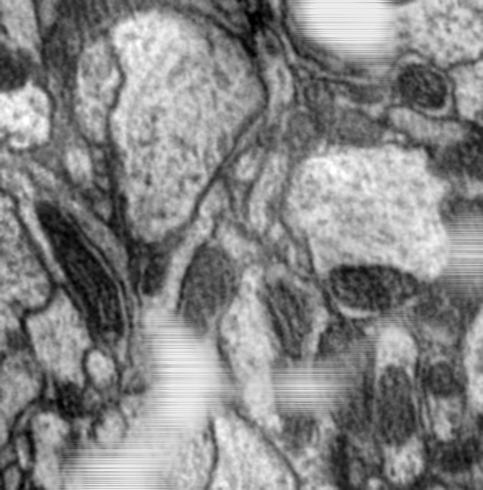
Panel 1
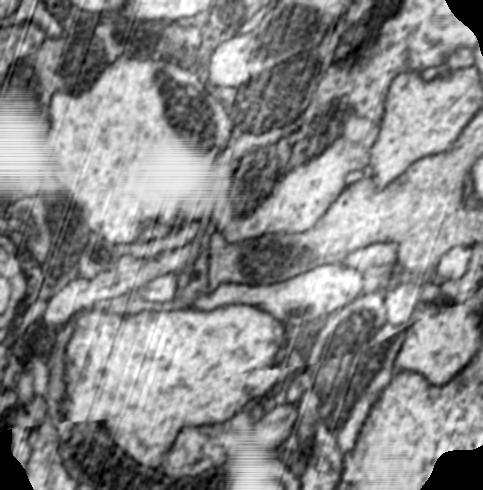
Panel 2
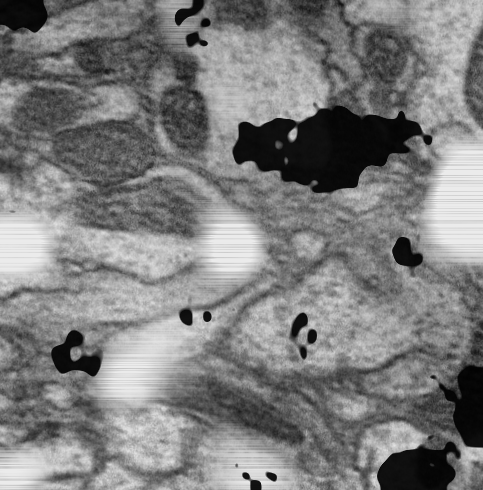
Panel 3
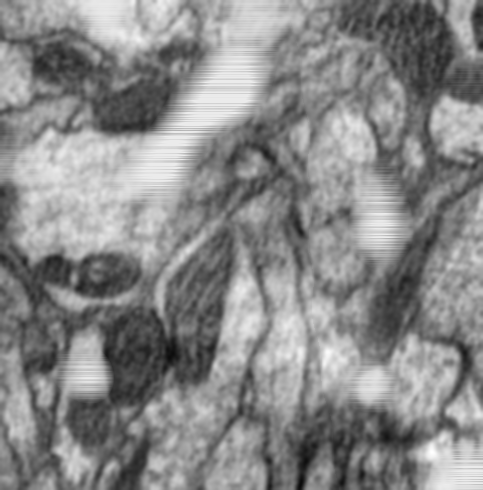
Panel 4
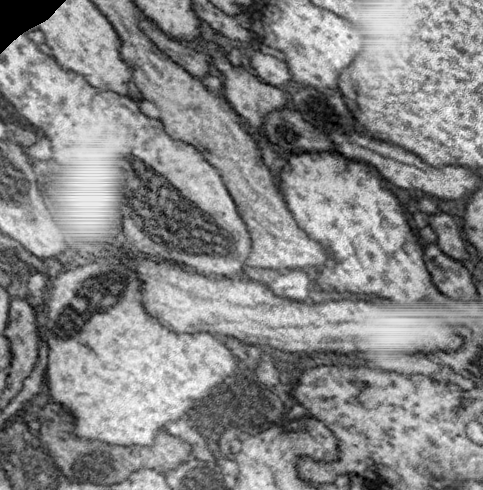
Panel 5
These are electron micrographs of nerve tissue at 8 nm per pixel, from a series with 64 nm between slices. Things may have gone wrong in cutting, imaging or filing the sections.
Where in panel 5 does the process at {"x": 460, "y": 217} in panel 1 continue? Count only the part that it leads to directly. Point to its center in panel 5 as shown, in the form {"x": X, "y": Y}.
{"x": 105, "y": 463}

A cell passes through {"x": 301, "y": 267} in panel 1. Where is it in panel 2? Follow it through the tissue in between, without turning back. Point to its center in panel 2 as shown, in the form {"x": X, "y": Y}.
{"x": 198, "y": 204}

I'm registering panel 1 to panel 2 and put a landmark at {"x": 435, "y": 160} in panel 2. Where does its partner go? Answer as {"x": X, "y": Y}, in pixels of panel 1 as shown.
{"x": 207, "y": 473}

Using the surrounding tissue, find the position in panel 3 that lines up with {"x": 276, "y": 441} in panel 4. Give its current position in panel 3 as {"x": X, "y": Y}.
{"x": 33, "y": 300}

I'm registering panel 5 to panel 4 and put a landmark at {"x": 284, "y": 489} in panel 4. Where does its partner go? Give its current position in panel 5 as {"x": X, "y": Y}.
{"x": 121, "y": 11}

